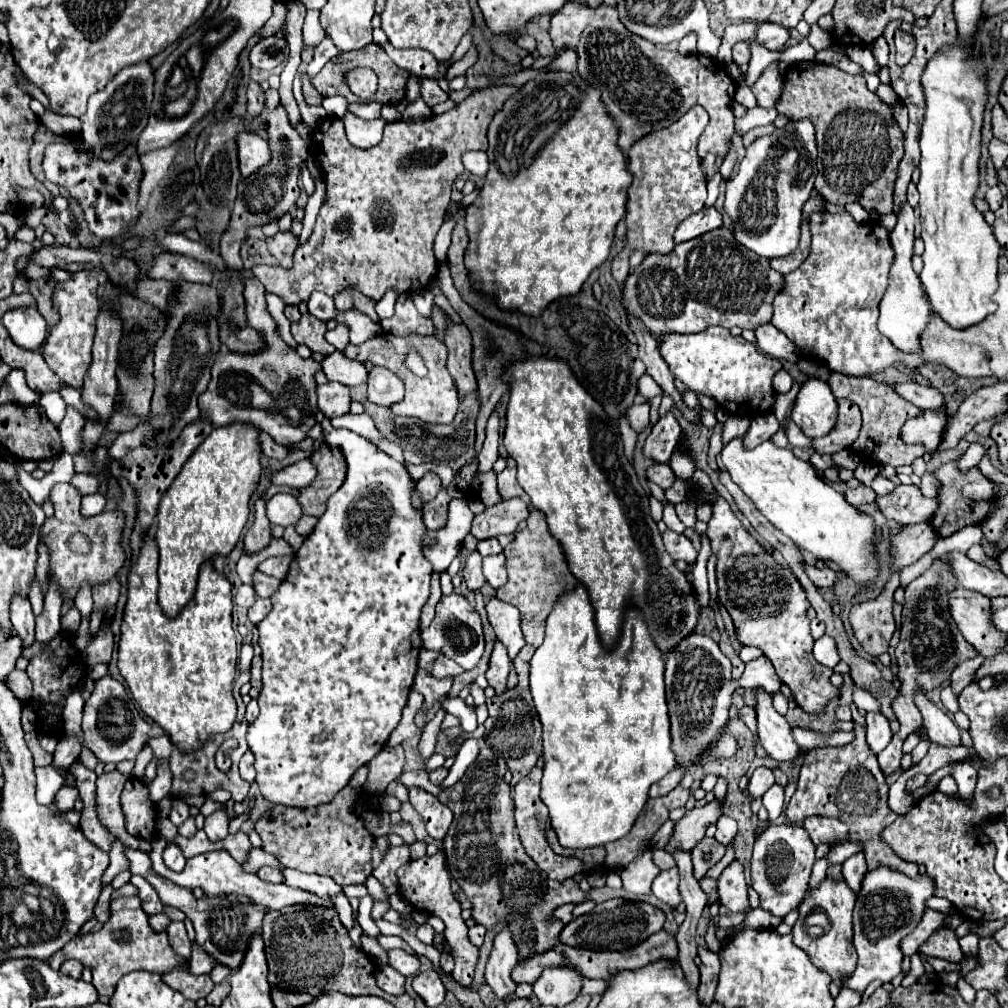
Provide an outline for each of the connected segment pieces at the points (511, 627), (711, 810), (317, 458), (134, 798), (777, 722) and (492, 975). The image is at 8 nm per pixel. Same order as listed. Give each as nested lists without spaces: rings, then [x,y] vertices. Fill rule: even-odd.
[[[493,597],[485,605],[485,609],[487,609],[489,621],[491,621],[491,625],[493,625],[495,633],[497,633],[497,639],[507,647],[509,659],[513,661],[517,657],[517,653],[521,651],[521,647],[525,645],[523,631],[521,631],[521,625],[519,625],[517,607]]]
[[[707,803],[705,807],[695,807],[691,811],[687,811],[683,815],[683,819],[679,819],[673,827],[673,835],[669,839],[669,843],[665,845],[665,851],[673,855],[673,851],[691,851],[703,837],[705,837],[705,829],[711,823],[717,823],[719,815],[721,815],[721,807],[723,803]]]
[[[321,443],[317,451],[309,457],[317,467],[317,479],[309,483],[309,487],[301,487],[297,501],[303,509],[303,515],[321,517],[325,513],[327,499],[341,487],[345,481],[345,459],[341,451]]]
[[[131,777],[125,783],[125,789],[121,793],[121,809],[125,815],[125,829],[127,833],[131,833],[133,837],[151,841],[157,835],[155,823],[157,823],[157,809],[149,799],[149,789],[147,785],[137,779]]]
[[[755,689],[755,693],[757,693],[757,705],[755,705],[757,733],[761,747],[777,763],[793,763],[801,751],[793,739],[791,725],[783,715],[779,715],[773,709],[769,693],[765,693],[763,689]]]
[[[505,927],[495,935],[493,949],[485,969],[485,981],[491,985],[491,989],[497,993],[499,999],[515,991],[517,987],[511,979],[511,971],[515,965],[517,965],[517,947],[513,943],[509,927]]]

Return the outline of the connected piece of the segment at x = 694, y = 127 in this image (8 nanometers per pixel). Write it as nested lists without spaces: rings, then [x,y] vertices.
[[[693,107],[689,109],[681,119],[677,119],[671,127],[665,127],[661,131],[645,135],[641,141],[637,141],[629,151],[627,151],[627,161],[629,161],[629,173],[633,175],[633,183],[629,185],[627,191],[627,213],[625,213],[625,223],[627,223],[627,247],[613,259],[611,265],[611,275],[617,283],[623,283],[625,277],[629,275],[629,253],[633,249],[643,249],[645,253],[671,253],[673,249],[673,233],[677,225],[703,209],[705,199],[707,199],[707,185],[705,185],[705,175],[701,171],[701,159],[697,157],[697,141],[707,125],[707,111],[703,107]]]

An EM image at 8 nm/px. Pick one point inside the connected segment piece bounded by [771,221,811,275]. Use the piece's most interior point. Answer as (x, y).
(787, 264)

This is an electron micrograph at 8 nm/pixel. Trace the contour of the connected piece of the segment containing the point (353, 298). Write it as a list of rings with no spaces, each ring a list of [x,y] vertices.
[[[347,289],[347,291],[341,291],[335,295],[335,307],[339,311],[347,311],[347,309],[357,309],[365,315],[369,315],[373,321],[379,321],[377,313],[375,313],[375,301],[361,295],[359,291],[353,291],[353,289]]]

